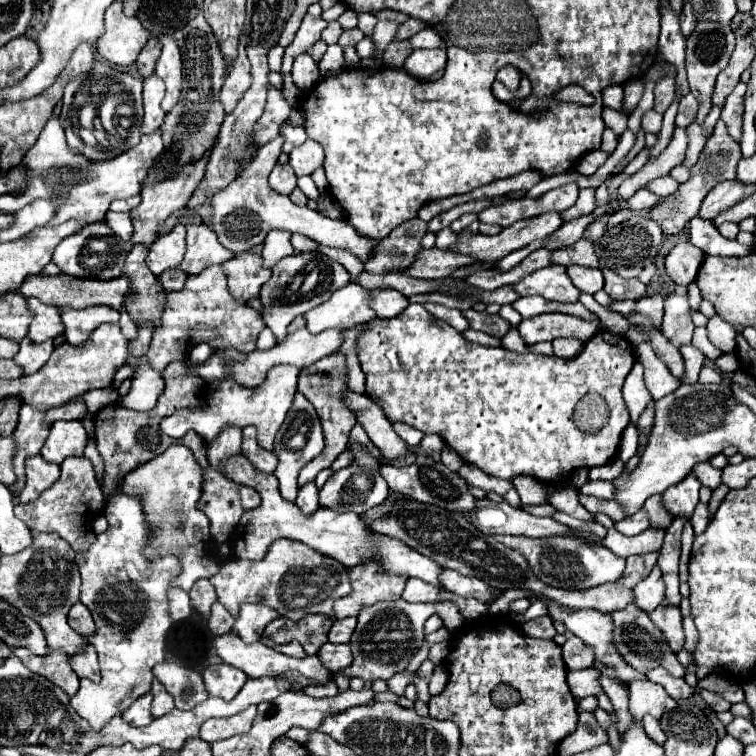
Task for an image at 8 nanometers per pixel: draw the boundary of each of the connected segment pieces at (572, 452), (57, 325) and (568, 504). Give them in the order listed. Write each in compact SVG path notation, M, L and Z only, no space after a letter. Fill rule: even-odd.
M409 304L399 316L395 318L389 318L389 320L381 320L381 318L375 318L369 322L369 328L365 330L365 334L361 336L361 342L359 342L359 362L361 362L361 368L365 372L365 376L369 378L369 384L367 384L367 396L377 402L385 416L391 420L391 422L405 422L417 430L421 430L423 434L439 434L459 456L463 462L467 464L473 464L477 468L481 468L485 474L489 476L495 476L495 478L505 478L505 480L511 480L511 478L517 478L517 476L531 476L531 478L537 478L545 484L555 484L557 478L559 482L567 482L571 484L571 476L575 474L573 470L581 470L581 468L593 468L593 466L603 466L607 464L615 452L619 450L619 442L621 442L621 434L623 430L629 426L629 410L625 408L625 402L621 398L621 386L627 378L627 374L631 372L633 364L635 364L635 358L633 358L633 348L629 344L627 338L619 336L619 334L613 334L609 330L599 330L591 340L587 340L581 348L581 352L575 356L575 358L559 358L559 356L543 356L543 354L517 354L517 352L511 352L511 350L505 350L505 348L489 348L489 346L481 346L481 344L475 344L475 342L469 342L463 338L461 332L457 332L453 326L449 326L447 322L431 316L421 304ZM587 392L597 392L601 394L605 400L607 400L607 406L609 406L609 422L597 432L597 434L585 434L581 432L575 424L573 424L573 408L575 404L579 402L581 396L585 396Z
M27 298L27 306L33 312L33 320L27 334L33 342L45 342L49 338L57 338L59 334L63 334L59 308L43 304L37 298Z
M565 486L565 488L561 488L561 490L555 490L553 494L551 494L551 488L549 488L549 500L547 500L547 502L553 504L557 510L567 512L567 514L579 518L579 520L589 520L589 522L593 520L591 512L587 512L587 510L579 504L577 490L571 488L571 486Z

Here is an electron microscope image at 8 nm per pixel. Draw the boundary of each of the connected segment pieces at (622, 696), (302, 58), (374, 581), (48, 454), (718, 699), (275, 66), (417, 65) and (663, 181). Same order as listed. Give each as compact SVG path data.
M605 674L599 676L599 682L601 682L603 692L609 696L609 700L611 700L611 704L613 704L617 716L619 716L617 730L621 732L621 726L629 726L629 722L631 722L631 714L629 714L629 710L627 710L627 702L629 702L629 700L627 700L627 690L625 690L625 686L621 686L617 680L613 680L613 678L605 676Z
M303 52L295 58L293 62L293 82L295 86L305 92L305 90L311 90L313 88L313 82L317 82L317 78L321 78L321 72L317 68L317 62L311 58L309 52Z
M361 566L361 570L349 570L353 592L335 602L335 616L357 616L363 606L371 606L381 600L399 600L407 578L389 578L377 574L377 566Z
M59 420L51 426L51 434L45 440L41 456L45 462L61 464L69 456L83 456L87 444L87 432L81 420Z
M700 689L699 693L709 707L713 708L714 712L724 712L730 710L731 704L718 694L709 692L705 689Z
M273 46L273 50L269 50L269 68L273 72L279 72L281 70L281 60L283 60L283 46Z
M421 48L421 50L413 50L405 64L403 70L419 80L429 80L433 74L437 74L439 70L443 70L447 64L447 54L445 48Z
M665 176L665 178L657 178L657 182L651 182L651 186L647 186L647 188L653 190L653 194L657 194L657 196L669 196L669 194L677 192L679 182L673 180L671 176Z

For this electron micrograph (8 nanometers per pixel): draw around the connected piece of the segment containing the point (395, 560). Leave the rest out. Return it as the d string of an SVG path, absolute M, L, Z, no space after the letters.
M241 454L241 458L233 458L233 462L229 462L229 466L225 466L225 474L233 482L241 482L245 486L255 488L263 498L263 502L257 508L247 510L243 514L241 522L237 524L237 530L233 534L233 552L237 558L261 560L261 558L265 558L265 554L269 552L269 548L275 540L289 538L289 540L299 540L299 542L315 548L319 554L341 562L345 568L355 568L365 562L377 562L385 574L419 578L431 586L443 588L443 584L441 584L443 568L439 564L435 564L431 558L417 554L417 550L405 546L403 542L397 542L395 538L385 538L377 532L369 532L363 526L363 522L359 520L359 516L353 512L339 514L329 508L319 508L311 516L301 514L301 510L297 510L297 506L293 502L287 504L281 498L277 478L273 474L259 472L243 454Z

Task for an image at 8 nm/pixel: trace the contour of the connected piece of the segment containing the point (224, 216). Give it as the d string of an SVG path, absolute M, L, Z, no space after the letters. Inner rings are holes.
M277 136L266 145L259 147L256 157L247 165L243 173L234 179L229 186L223 190L217 190L211 196L211 228L213 232L221 238L221 244L233 252L245 252L251 250L257 244L263 244L265 236L269 230L289 230L289 232L299 232L317 244L323 246L333 246L333 248L343 248L353 254L357 254L361 260L369 258L369 246L373 246L371 238L361 238L353 226L349 226L343 218L341 220L331 220L317 210L311 210L307 206L295 206L287 196L277 194L271 190L268 184L268 176L277 164L277 158L281 154L283 146L283 136ZM233 214L245 214L245 216L233 216Z

